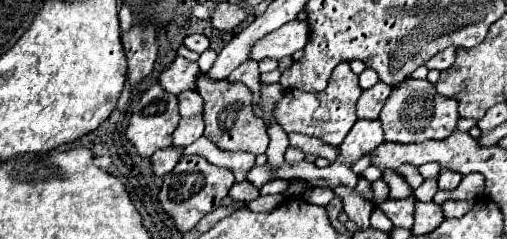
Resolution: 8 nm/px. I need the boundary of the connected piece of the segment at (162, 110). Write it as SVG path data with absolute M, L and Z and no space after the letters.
M155 83L141 95L139 103L133 107L129 125L125 129L125 139L137 149L139 157L151 157L155 151L171 145L171 133L177 129L179 119L181 117L179 117L179 109L177 109L177 97L163 91Z

